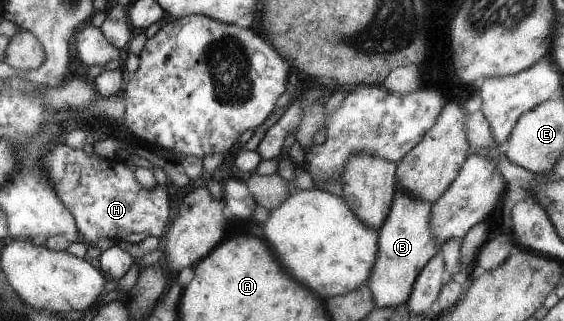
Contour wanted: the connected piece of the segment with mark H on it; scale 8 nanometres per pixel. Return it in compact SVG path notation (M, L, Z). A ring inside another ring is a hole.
M56 144L45 153L43 169L54 193L61 198L61 202L73 213L73 216L77 217L77 228L88 247L96 246L100 240L108 240L115 244L121 241L128 241L130 244L140 243L150 235L161 240L162 235L167 235L170 231L170 195L166 193L164 187L156 186L152 190L140 187L127 161L115 157L106 159L96 153L88 154L83 149Z

